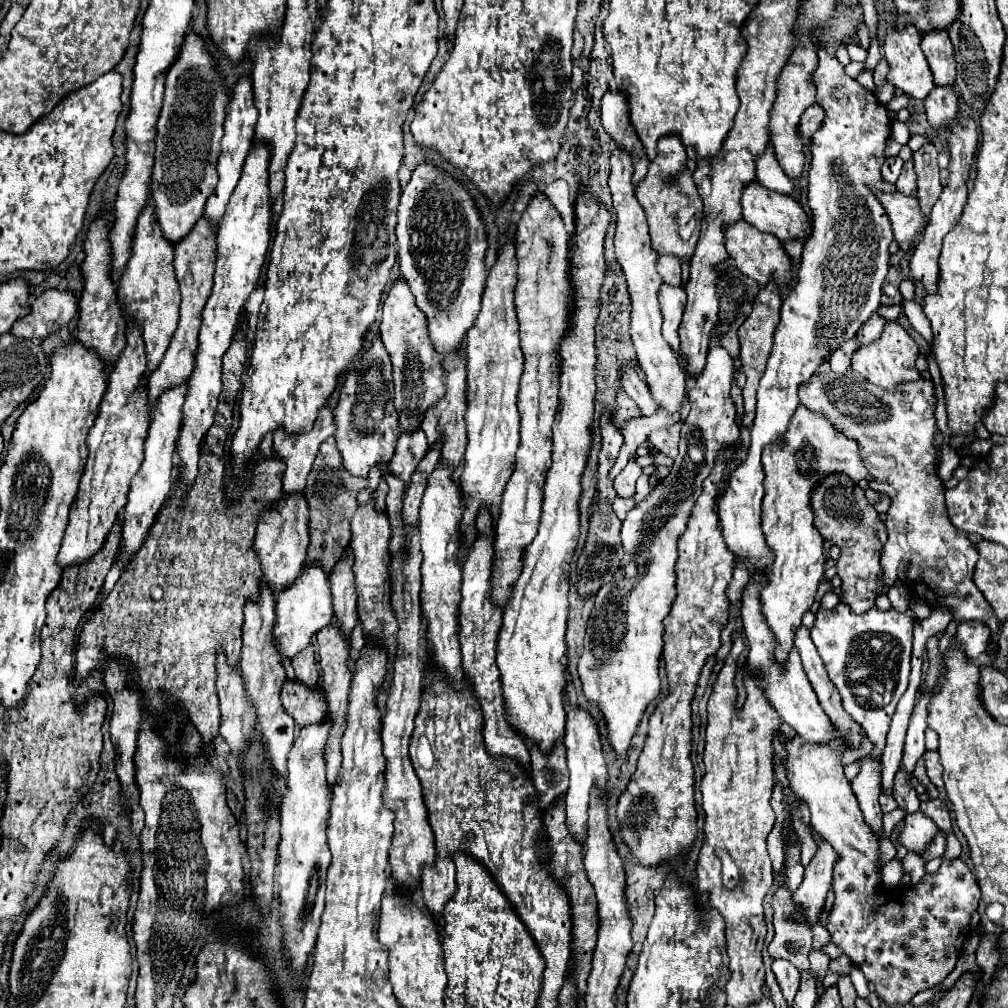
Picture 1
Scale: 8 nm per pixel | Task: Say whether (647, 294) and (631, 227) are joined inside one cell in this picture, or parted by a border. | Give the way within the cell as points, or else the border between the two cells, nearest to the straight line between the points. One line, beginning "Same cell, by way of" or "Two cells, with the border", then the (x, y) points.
Same cell, by way of (633, 261)

